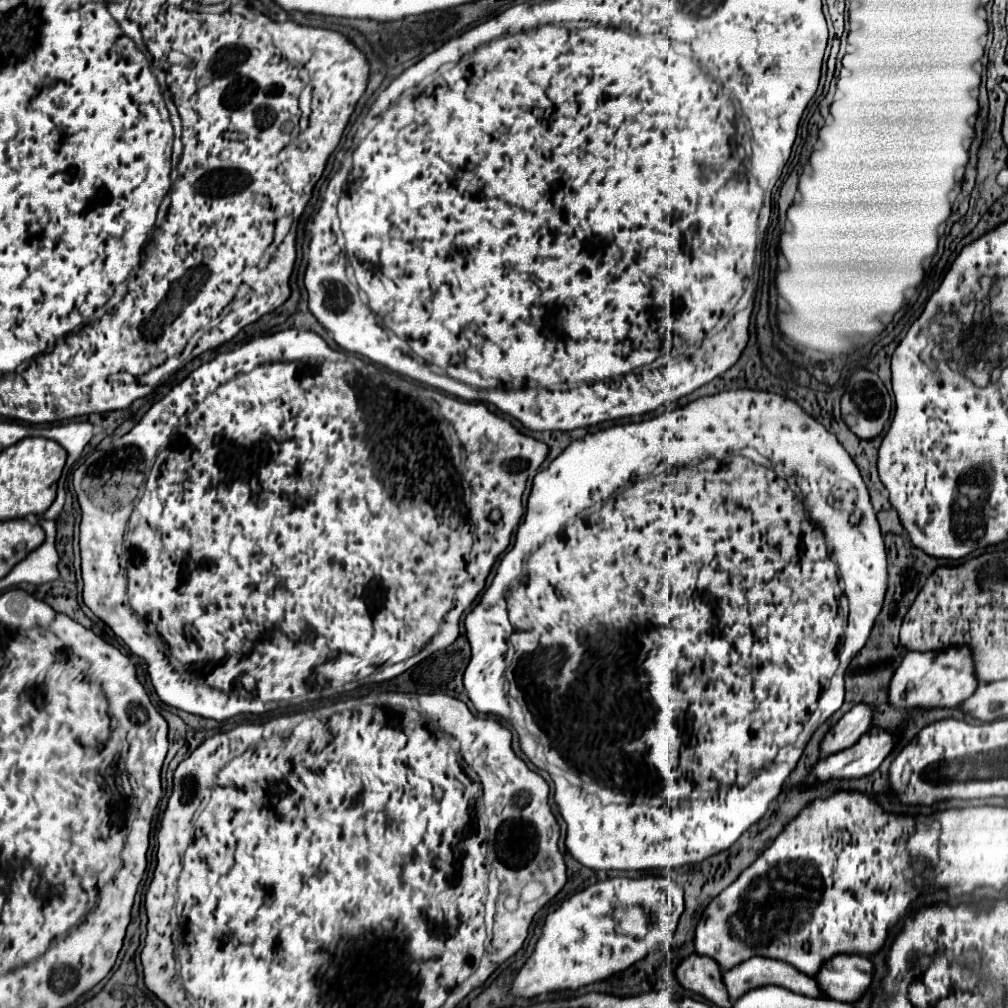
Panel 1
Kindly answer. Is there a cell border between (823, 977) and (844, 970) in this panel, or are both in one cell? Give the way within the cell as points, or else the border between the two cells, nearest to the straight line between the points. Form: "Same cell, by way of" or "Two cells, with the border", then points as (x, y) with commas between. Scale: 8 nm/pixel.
Same cell, by way of (836, 977)

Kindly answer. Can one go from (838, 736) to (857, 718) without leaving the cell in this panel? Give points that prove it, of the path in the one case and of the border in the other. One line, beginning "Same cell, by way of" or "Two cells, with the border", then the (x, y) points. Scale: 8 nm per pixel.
Same cell, by way of (849, 728)

